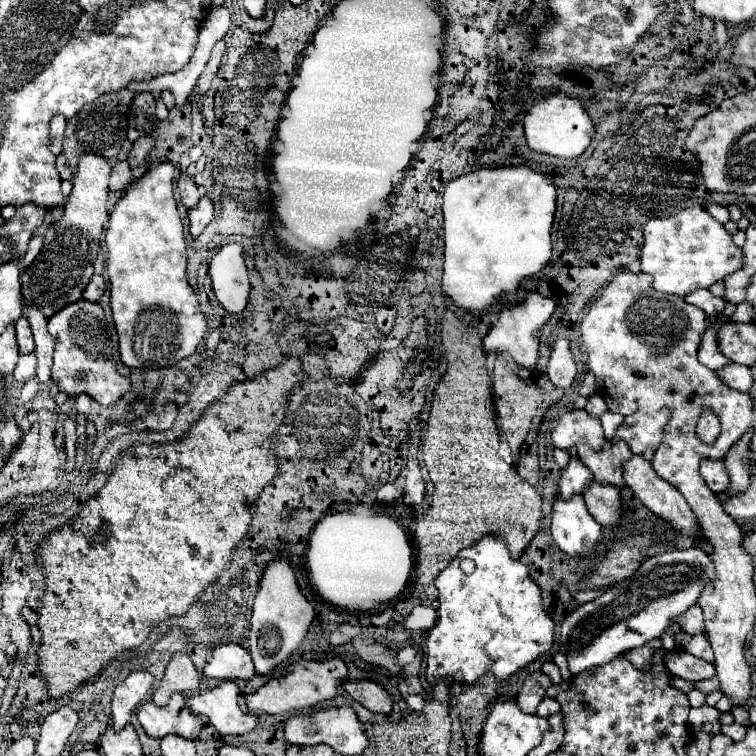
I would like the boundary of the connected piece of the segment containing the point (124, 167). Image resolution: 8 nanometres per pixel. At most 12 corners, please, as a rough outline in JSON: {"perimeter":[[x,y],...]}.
{"perimeter":[[128,162],[112,168],[110,190],[122,192],[132,182]]}

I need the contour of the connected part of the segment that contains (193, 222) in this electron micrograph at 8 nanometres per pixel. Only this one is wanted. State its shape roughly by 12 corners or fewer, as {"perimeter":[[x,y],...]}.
{"perimeter":[[208,196],[188,212],[190,234],[198,238],[210,224],[214,208]]}

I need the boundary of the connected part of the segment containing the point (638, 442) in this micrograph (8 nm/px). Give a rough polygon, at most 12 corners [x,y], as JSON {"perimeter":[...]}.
{"perimeter":[[670,412],[626,416],[616,440],[634,454],[662,444]]}

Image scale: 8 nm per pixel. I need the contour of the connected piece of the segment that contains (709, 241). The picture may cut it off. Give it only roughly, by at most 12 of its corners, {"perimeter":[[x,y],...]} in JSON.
{"perimeter":[[704,206],[646,222],[652,288],[684,298],[744,252]]}

